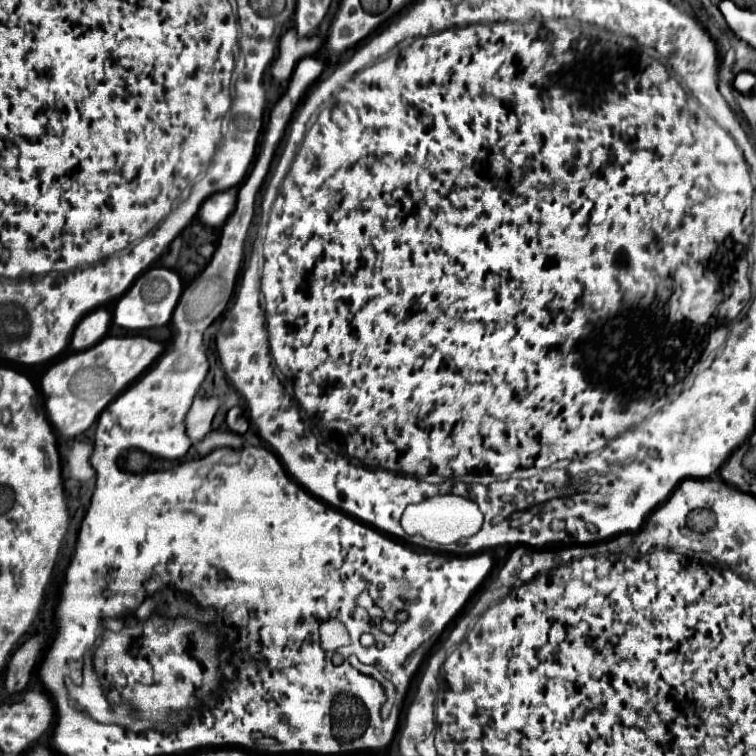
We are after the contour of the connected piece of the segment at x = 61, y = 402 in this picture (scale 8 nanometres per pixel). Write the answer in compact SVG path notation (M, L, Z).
M107 336L93 348L69 354L51 366L41 378L41 390L45 396L45 412L55 432L65 440L83 434L97 420L103 408L153 364L163 348L163 344L145 336Z

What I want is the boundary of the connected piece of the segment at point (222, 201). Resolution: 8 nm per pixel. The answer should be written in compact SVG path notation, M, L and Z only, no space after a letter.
M229 188L229 190L217 192L217 194L209 196L201 204L201 210L199 210L197 218L199 218L199 222L203 226L209 226L209 228L223 226L225 220L229 218L229 214L233 212L235 202L237 202L237 188Z

